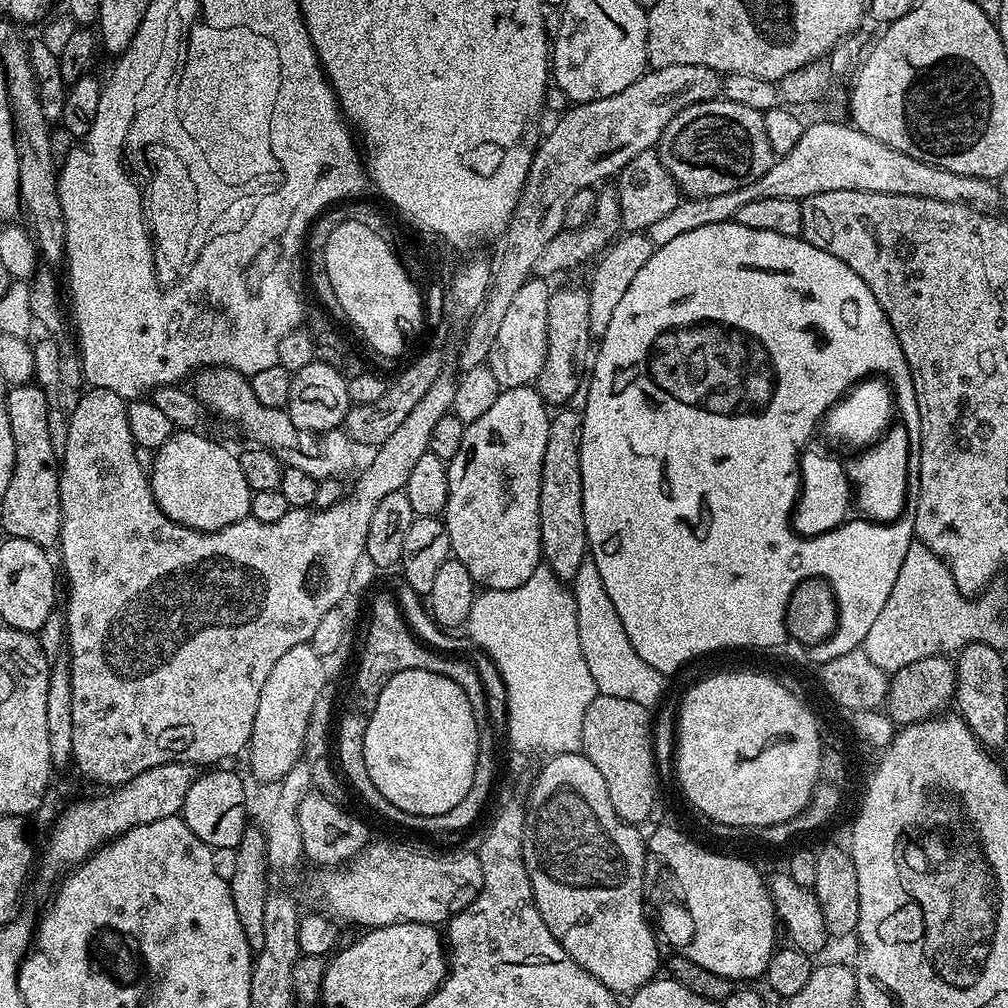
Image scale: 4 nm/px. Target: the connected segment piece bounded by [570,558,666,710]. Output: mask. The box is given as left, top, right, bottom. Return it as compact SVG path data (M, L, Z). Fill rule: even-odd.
M590 558L578 566L578 574L574 574L570 581L570 591L578 614L578 642L582 642L582 658L586 658L586 667L594 677L597 693L610 698L626 698L629 702L638 702L638 706L643 708L655 709L655 704L664 696L665 673L642 662L638 650L634 650L622 626L622 618L618 618L618 610L614 610L614 602L610 602L610 594L606 594L602 574L598 574L598 566L594 566Z

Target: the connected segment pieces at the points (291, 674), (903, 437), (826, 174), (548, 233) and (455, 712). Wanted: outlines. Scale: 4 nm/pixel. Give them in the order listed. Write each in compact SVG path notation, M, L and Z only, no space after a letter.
M307 643L294 646L294 650L286 650L286 654L278 658L274 670L270 670L270 678L266 678L262 686L262 698L258 698L252 739L246 749L248 764L262 783L280 782L287 771L301 760L306 726L310 722L314 702L318 702L320 691L326 687L327 680L324 679L328 672L324 664L325 657L317 654L311 643Z
M894 424L860 458L848 462L846 473L854 485L854 498L862 510L861 515L875 523L891 523L905 513L907 507L909 458L909 435L901 424Z
M820 120L817 124L809 123L794 150L773 162L770 170L766 170L758 182L750 182L750 186L742 186L742 190L730 190L730 194L718 194L714 198L693 196L681 199L680 204L666 214L666 218L648 228L646 235L652 239L653 245L659 246L678 238L678 234L699 230L702 226L735 221L738 210L742 210L746 202L754 202L758 198L790 198L802 202L808 196L830 190L862 190L874 194L902 194L910 198L934 198L938 202L968 204L989 214L999 213L1002 203L999 183L954 174L954 170L922 162L922 158L910 158L910 154L902 154L902 150L894 150L886 146L886 142L878 142L878 138L862 134L862 130L855 128L851 122L839 124L836 120Z
M662 66L655 70L645 70L645 72L638 78L638 82L633 82L632 85L626 86L626 90L622 90L619 94L610 94L610 98L598 98L594 102L586 102L585 104L573 103L567 110L559 113L560 121L553 126L552 129L547 129L546 135L541 139L540 143L536 146L536 153L532 159L532 166L528 171L528 178L524 183L524 189L520 195L520 201L514 214L512 215L511 222L508 223L508 229L504 232L500 244L500 256L496 256L493 260L490 260L490 267L492 269L492 281L488 284L488 293L484 299L484 303L476 311L476 315L472 317L470 323L463 329L464 341L460 344L460 365L463 370L474 370L474 366L482 366L488 362L488 354L494 344L494 338L498 336L498 326L502 326L502 317L505 316L507 308L510 306L510 302L514 302L514 294L518 294L518 290L522 290L522 286L527 280L533 279L536 271L536 263L538 258L542 258L542 250L546 250L546 246L550 246L550 242L554 242L554 238L560 232L563 232L564 227L564 215L566 214L566 206L570 203L570 198L574 194L578 194L578 190L583 188L596 188L600 186L603 180L611 181L613 177L620 173L621 170L634 158L638 158L638 154L643 152L653 151L659 145L660 135L662 130L670 122L670 118L674 118L682 110L686 110L690 106L695 104L701 104L707 100L717 99L722 92L722 76L721 73L715 72L712 68L706 66Z
M402 670L386 682L367 719L366 770L378 792L398 806L398 810L412 816L444 816L466 798L474 782L480 739L474 710L470 710L470 698L466 698L458 682L429 670Z

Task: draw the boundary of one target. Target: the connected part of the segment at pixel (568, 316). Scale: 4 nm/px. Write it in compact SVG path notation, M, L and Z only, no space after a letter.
M587 287L560 288L548 297L548 357L540 371L540 377L534 381L534 387L539 392L545 404L549 406L564 406L576 391L581 391L582 376L580 371L585 371L586 361L590 356L588 343L588 311L590 298Z

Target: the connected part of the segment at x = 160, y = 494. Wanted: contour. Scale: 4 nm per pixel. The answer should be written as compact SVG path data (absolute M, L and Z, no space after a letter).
M176 430L172 436L160 448L155 449L150 464L150 479L152 493L162 510L174 522L178 522L187 528L193 528L199 532L213 532L222 530L239 520L249 519L252 510L252 488L242 475L240 457L234 451L223 448L216 440L208 436L199 436L196 430Z

